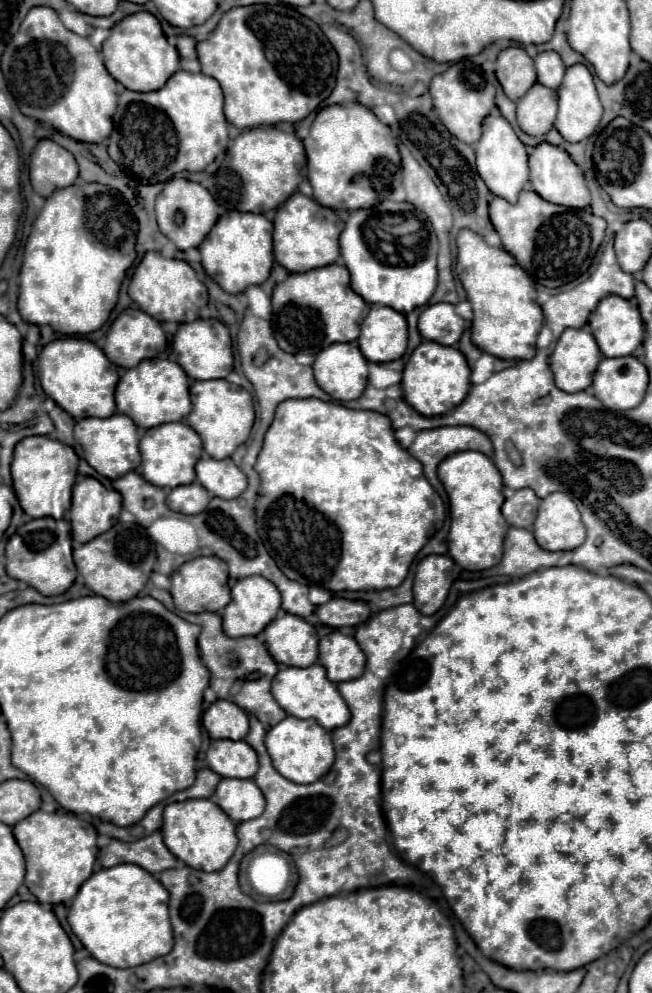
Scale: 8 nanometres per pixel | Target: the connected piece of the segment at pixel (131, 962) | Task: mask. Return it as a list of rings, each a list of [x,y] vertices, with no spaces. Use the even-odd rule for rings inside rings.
[[[117,864],[95,872],[69,908],[69,926],[93,958],[113,968],[133,968],[169,954],[173,930],[167,910],[169,892],[147,870]]]

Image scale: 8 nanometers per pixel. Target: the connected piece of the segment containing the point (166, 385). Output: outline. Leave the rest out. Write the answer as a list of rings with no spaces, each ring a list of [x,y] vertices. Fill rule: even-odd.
[[[145,360],[135,368],[129,368],[115,390],[117,412],[133,418],[133,422],[141,428],[153,428],[165,422],[179,422],[191,412],[189,400],[189,378],[181,370],[177,362],[171,360]]]

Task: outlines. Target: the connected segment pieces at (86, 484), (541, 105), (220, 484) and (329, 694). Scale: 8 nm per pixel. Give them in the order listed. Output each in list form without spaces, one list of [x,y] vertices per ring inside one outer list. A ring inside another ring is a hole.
[[[83,478],[73,486],[71,526],[73,540],[85,544],[115,526],[121,512],[121,494],[107,490],[95,478]]]
[[[535,84],[517,102],[517,122],[519,128],[529,136],[543,136],[553,128],[557,114],[557,92]]]
[[[203,456],[197,462],[195,472],[197,472],[197,482],[217,498],[231,500],[241,496],[247,488],[245,474],[235,466],[231,458],[215,460],[215,458]]]
[[[311,664],[307,668],[283,668],[273,678],[271,686],[273,698],[277,704],[291,716],[297,718],[313,718],[317,720],[325,730],[335,730],[339,726],[345,726],[349,722],[349,708],[345,706],[345,700],[341,698],[337,686],[329,682],[325,676],[325,668],[321,664]]]

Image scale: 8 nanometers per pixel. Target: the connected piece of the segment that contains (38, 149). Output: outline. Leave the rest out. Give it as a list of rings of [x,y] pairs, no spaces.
[[[53,140],[37,142],[29,162],[31,186],[37,194],[47,198],[57,188],[75,184],[77,172],[79,170],[77,170],[77,162],[73,154],[69,154],[65,148],[61,148]]]

